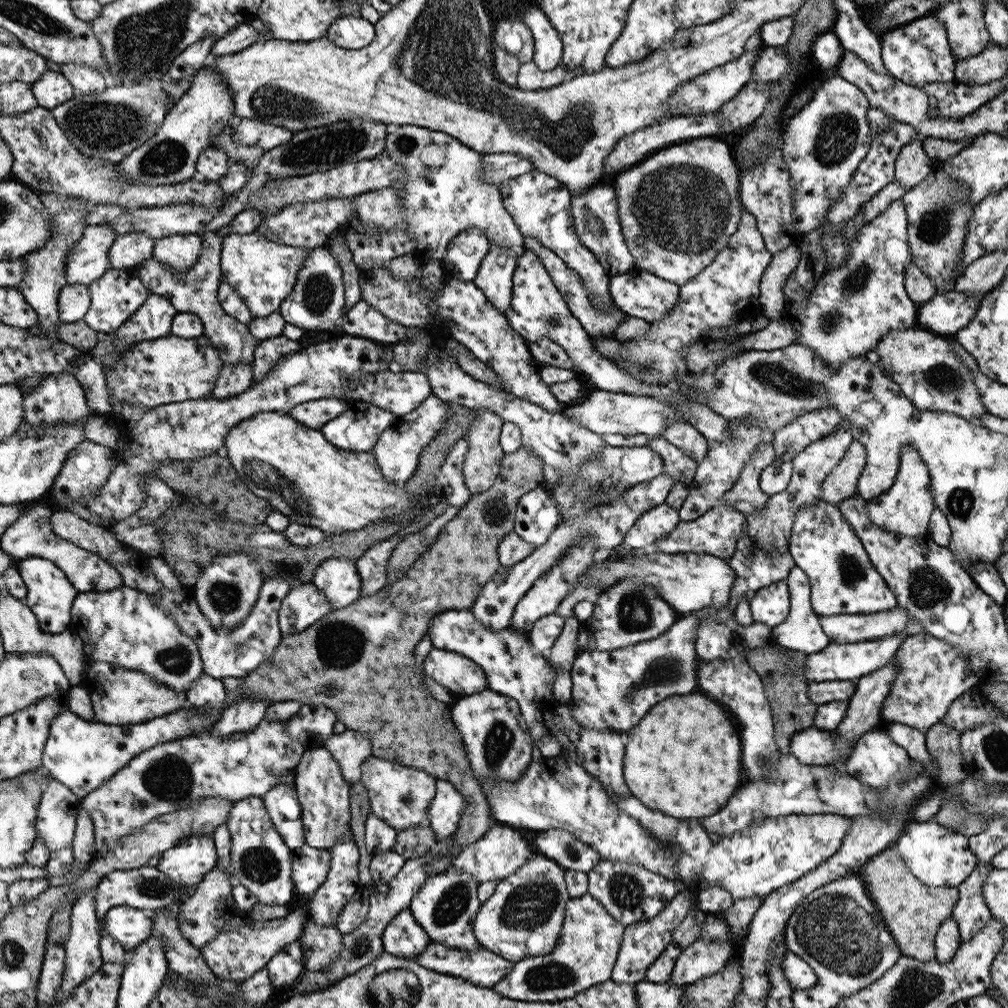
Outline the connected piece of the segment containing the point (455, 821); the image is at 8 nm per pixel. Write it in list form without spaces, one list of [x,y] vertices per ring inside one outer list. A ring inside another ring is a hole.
[[[437,780],[436,793],[429,811],[428,825],[438,840],[455,834],[465,811],[465,798],[450,781]]]

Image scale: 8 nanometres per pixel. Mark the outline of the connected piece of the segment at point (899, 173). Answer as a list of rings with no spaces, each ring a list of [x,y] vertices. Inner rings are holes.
[[[914,135],[909,143],[904,144],[895,162],[895,180],[907,190],[916,186],[931,171],[933,165],[922,148],[919,135]]]

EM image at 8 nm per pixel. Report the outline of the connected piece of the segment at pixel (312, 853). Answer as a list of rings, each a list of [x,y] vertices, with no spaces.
[[[307,845],[302,846],[302,848],[295,849],[293,852],[296,856],[293,859],[292,872],[294,886],[297,886],[299,893],[312,895],[316,893],[327,880],[331,869],[330,852],[328,849],[316,849]]]

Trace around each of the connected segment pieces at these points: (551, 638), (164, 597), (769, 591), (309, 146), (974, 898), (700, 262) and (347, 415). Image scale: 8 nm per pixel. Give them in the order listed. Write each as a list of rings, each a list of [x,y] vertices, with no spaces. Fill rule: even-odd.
[[[556,612],[539,618],[527,634],[531,647],[536,652],[547,654],[562,632],[565,619]]]
[[[273,577],[266,578],[261,586],[257,604],[253,606],[249,616],[243,619],[237,628],[230,629],[214,628],[210,624],[210,621],[197,607],[192,587],[189,584],[184,583],[182,589],[178,591],[163,587],[161,592],[150,594],[150,596],[159,607],[170,614],[170,617],[177,620],[184,633],[196,640],[204,663],[204,672],[208,676],[216,679],[243,678],[268,660],[280,644],[283,634],[279,627],[278,613],[281,602],[290,589],[291,586],[286,580]]]
[[[787,579],[774,582],[758,589],[749,599],[754,623],[764,623],[768,627],[778,627],[785,621],[790,608]]]
[[[352,117],[350,120],[339,120],[326,126],[309,128],[303,131],[293,131],[292,138],[266,151],[261,161],[253,168],[253,174],[244,189],[230,195],[229,200],[222,206],[217,216],[204,225],[204,234],[214,232],[226,226],[237,214],[251,208],[249,194],[257,191],[269,182],[269,178],[275,176],[297,177],[308,176],[315,172],[326,172],[338,168],[343,164],[360,162],[363,159],[374,158],[384,150],[386,127],[388,124],[364,120],[360,117]]]
[[[992,862],[978,863],[970,876],[957,886],[958,902],[951,916],[958,923],[960,940],[970,941],[993,917],[982,896],[982,885],[987,874],[996,869]]]
[[[700,137],[659,149],[638,165],[614,176],[613,187],[618,201],[617,209],[620,224],[622,225],[622,235],[624,235],[624,243],[627,245],[628,251],[630,251],[636,262],[635,268],[637,270],[646,270],[649,274],[662,278],[662,280],[666,280],[667,282],[678,284],[680,287],[692,280],[694,276],[698,276],[704,268],[708,268],[714,262],[720,250],[726,248],[730,238],[738,230],[741,214],[744,211],[741,198],[739,197],[740,173],[741,170],[735,165],[731,146],[723,138]]]
[[[350,400],[345,412],[326,422],[320,430],[342,450],[366,452],[374,448],[379,436],[395,417],[395,414],[374,403]]]

